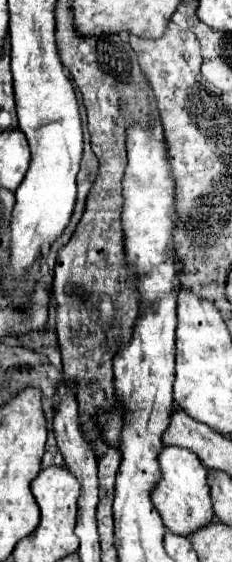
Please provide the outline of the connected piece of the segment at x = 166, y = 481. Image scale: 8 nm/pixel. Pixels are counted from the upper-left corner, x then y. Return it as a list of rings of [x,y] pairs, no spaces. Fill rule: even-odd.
[[[165,445],[159,451],[157,463],[161,467],[161,479],[151,491],[151,501],[157,507],[165,527],[177,535],[187,537],[213,517],[211,495],[207,485],[207,469],[201,465],[199,457],[193,451],[187,451],[183,447],[169,447],[169,445]]]

